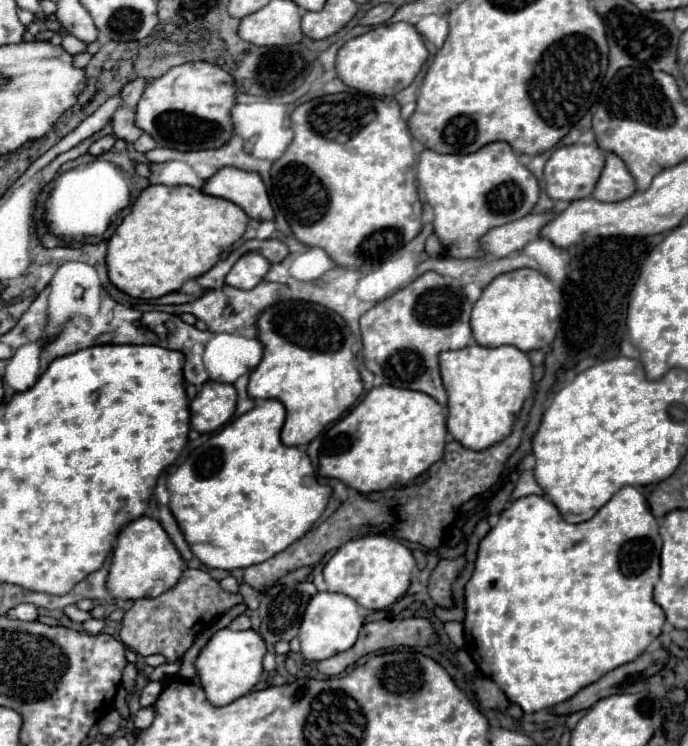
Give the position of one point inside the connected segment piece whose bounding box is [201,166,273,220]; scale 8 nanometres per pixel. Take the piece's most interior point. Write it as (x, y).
(246, 189)

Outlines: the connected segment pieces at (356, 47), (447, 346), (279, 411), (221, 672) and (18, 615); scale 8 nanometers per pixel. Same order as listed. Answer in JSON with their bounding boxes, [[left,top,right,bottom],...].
[[337,22,429,96],[361,272,473,406],[167,400,331,570],[195,628,267,706],[3,604,39,620]]

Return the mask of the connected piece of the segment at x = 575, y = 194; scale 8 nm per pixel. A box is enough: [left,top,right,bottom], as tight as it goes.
[545,144,607,202]

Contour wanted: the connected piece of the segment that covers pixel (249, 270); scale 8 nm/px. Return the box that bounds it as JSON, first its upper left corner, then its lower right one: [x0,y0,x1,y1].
[225,252,269,290]

